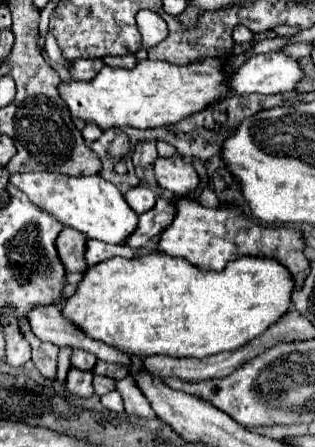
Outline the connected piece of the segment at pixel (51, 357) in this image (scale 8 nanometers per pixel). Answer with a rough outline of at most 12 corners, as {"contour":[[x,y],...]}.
{"contour":[[20,319],[32,346],[32,362],[46,378],[56,378],[58,346],[38,340]]}

